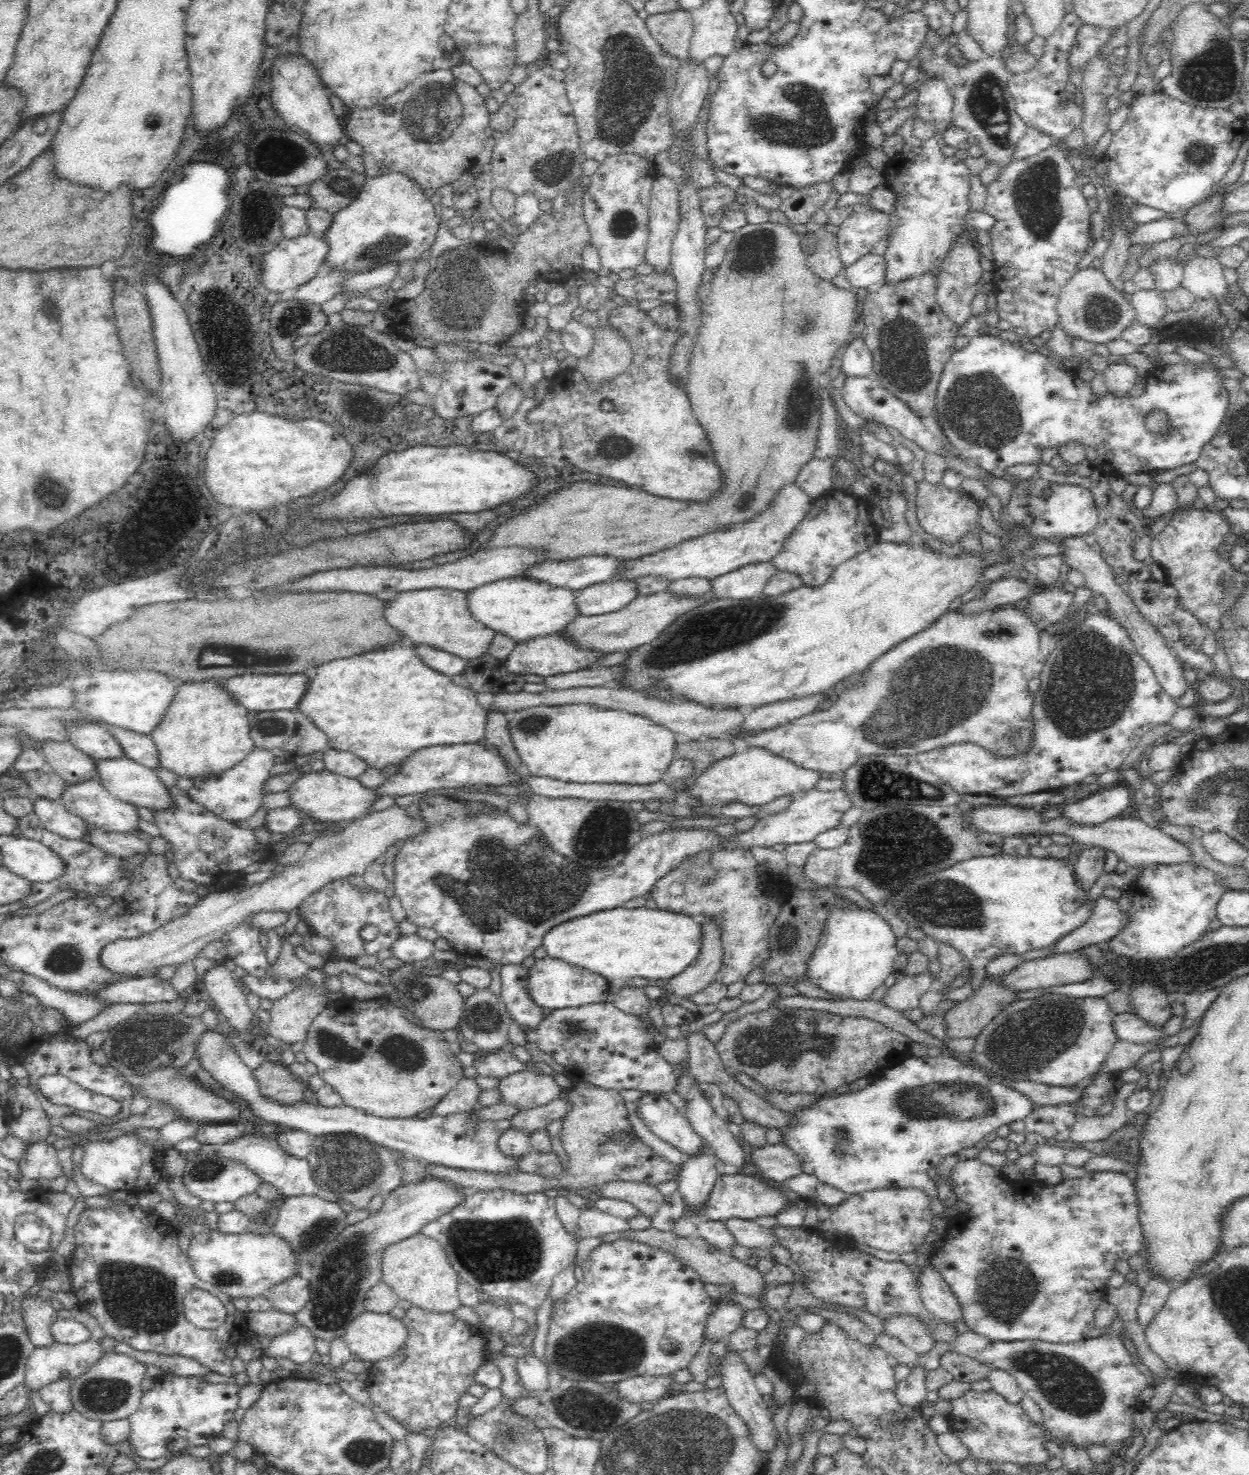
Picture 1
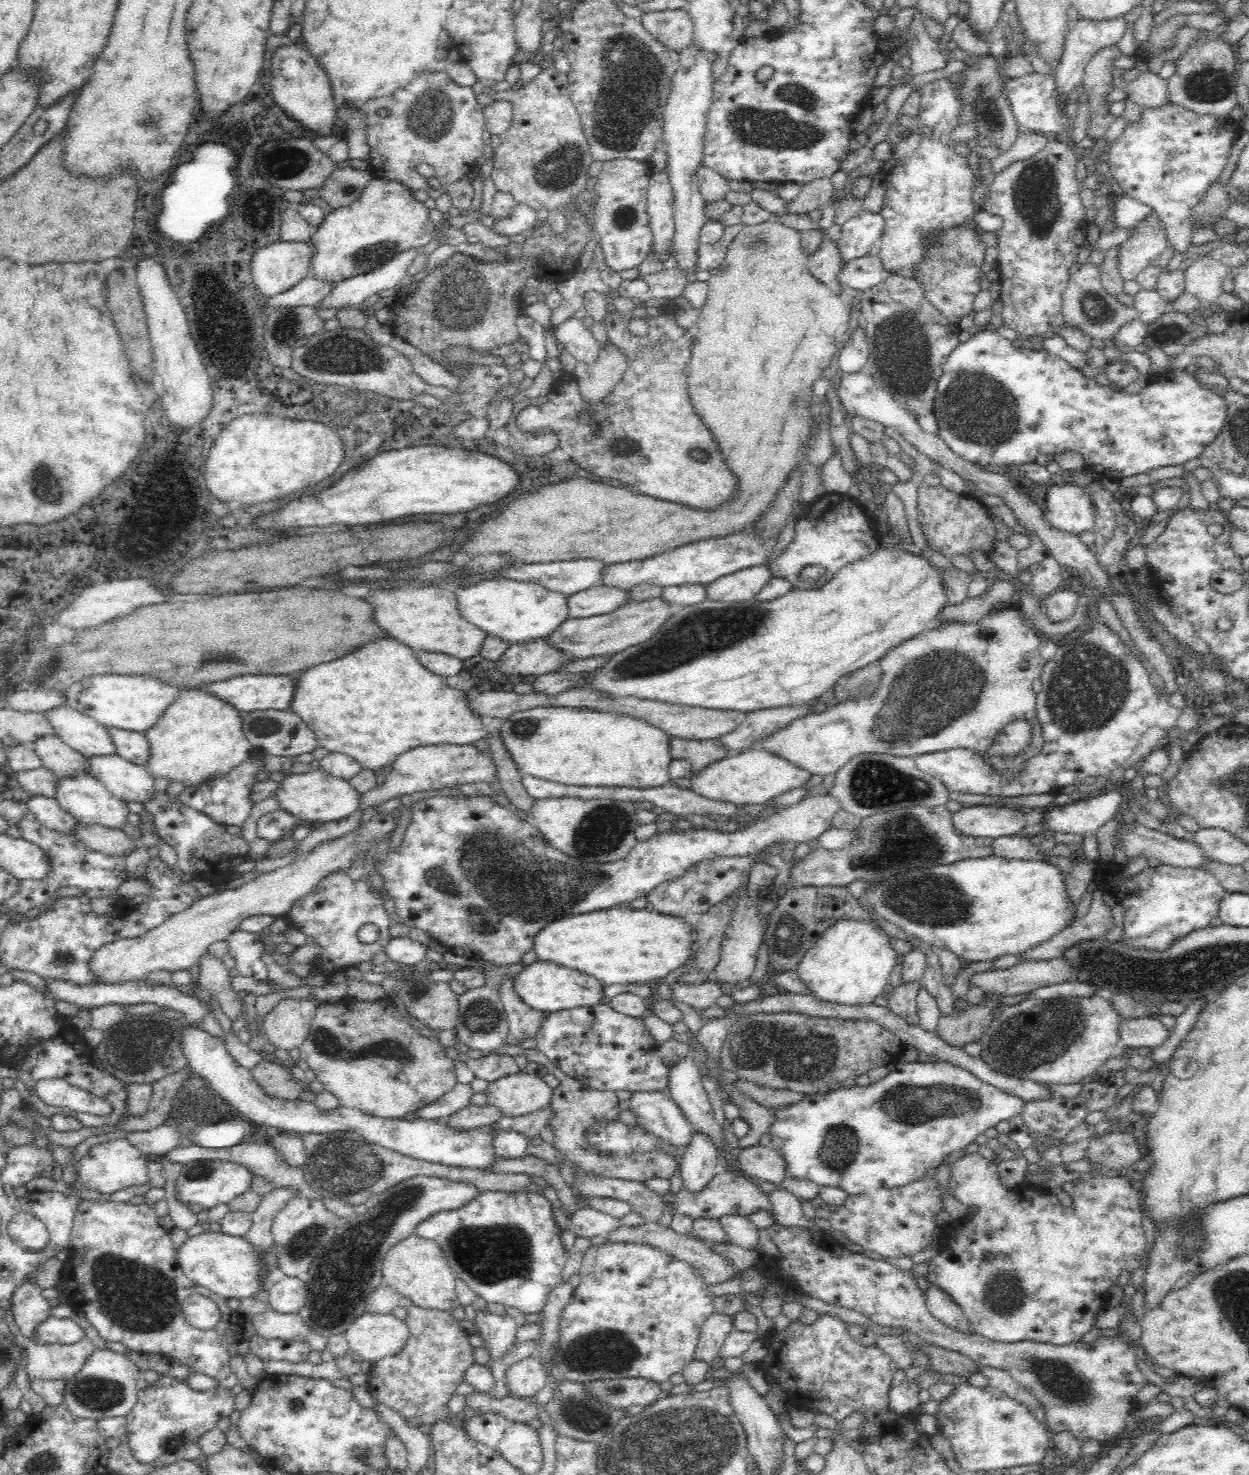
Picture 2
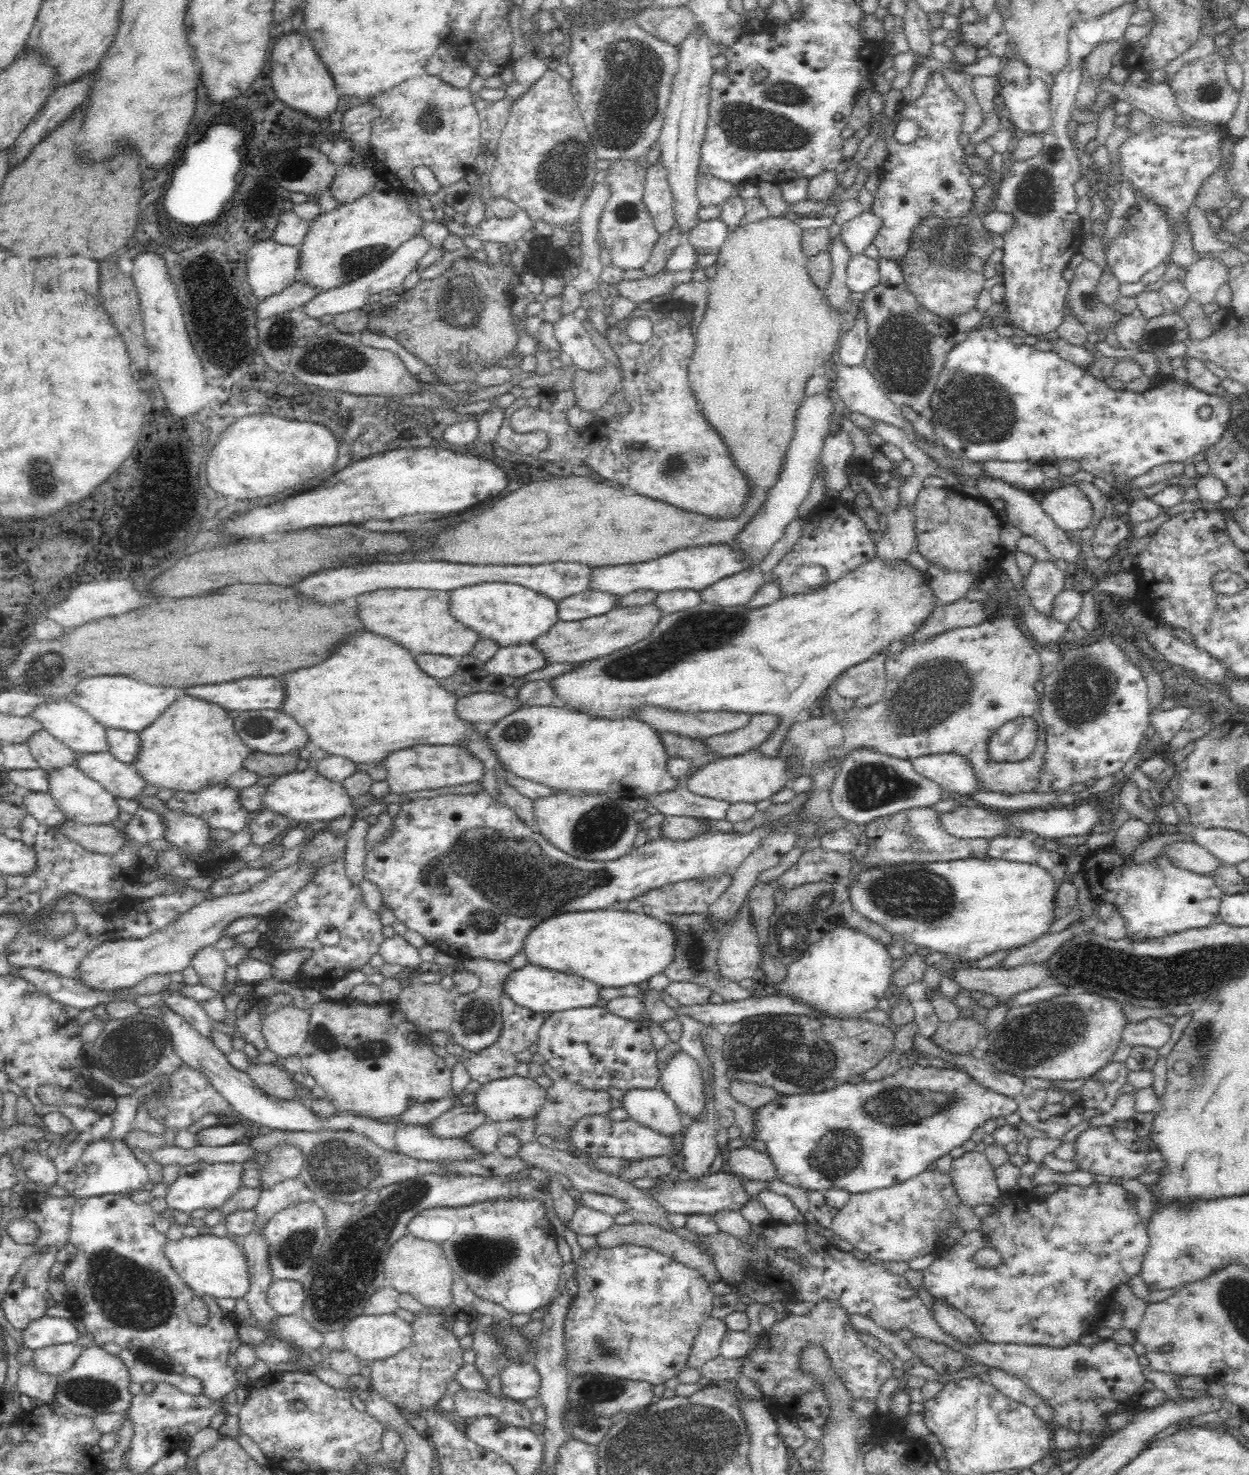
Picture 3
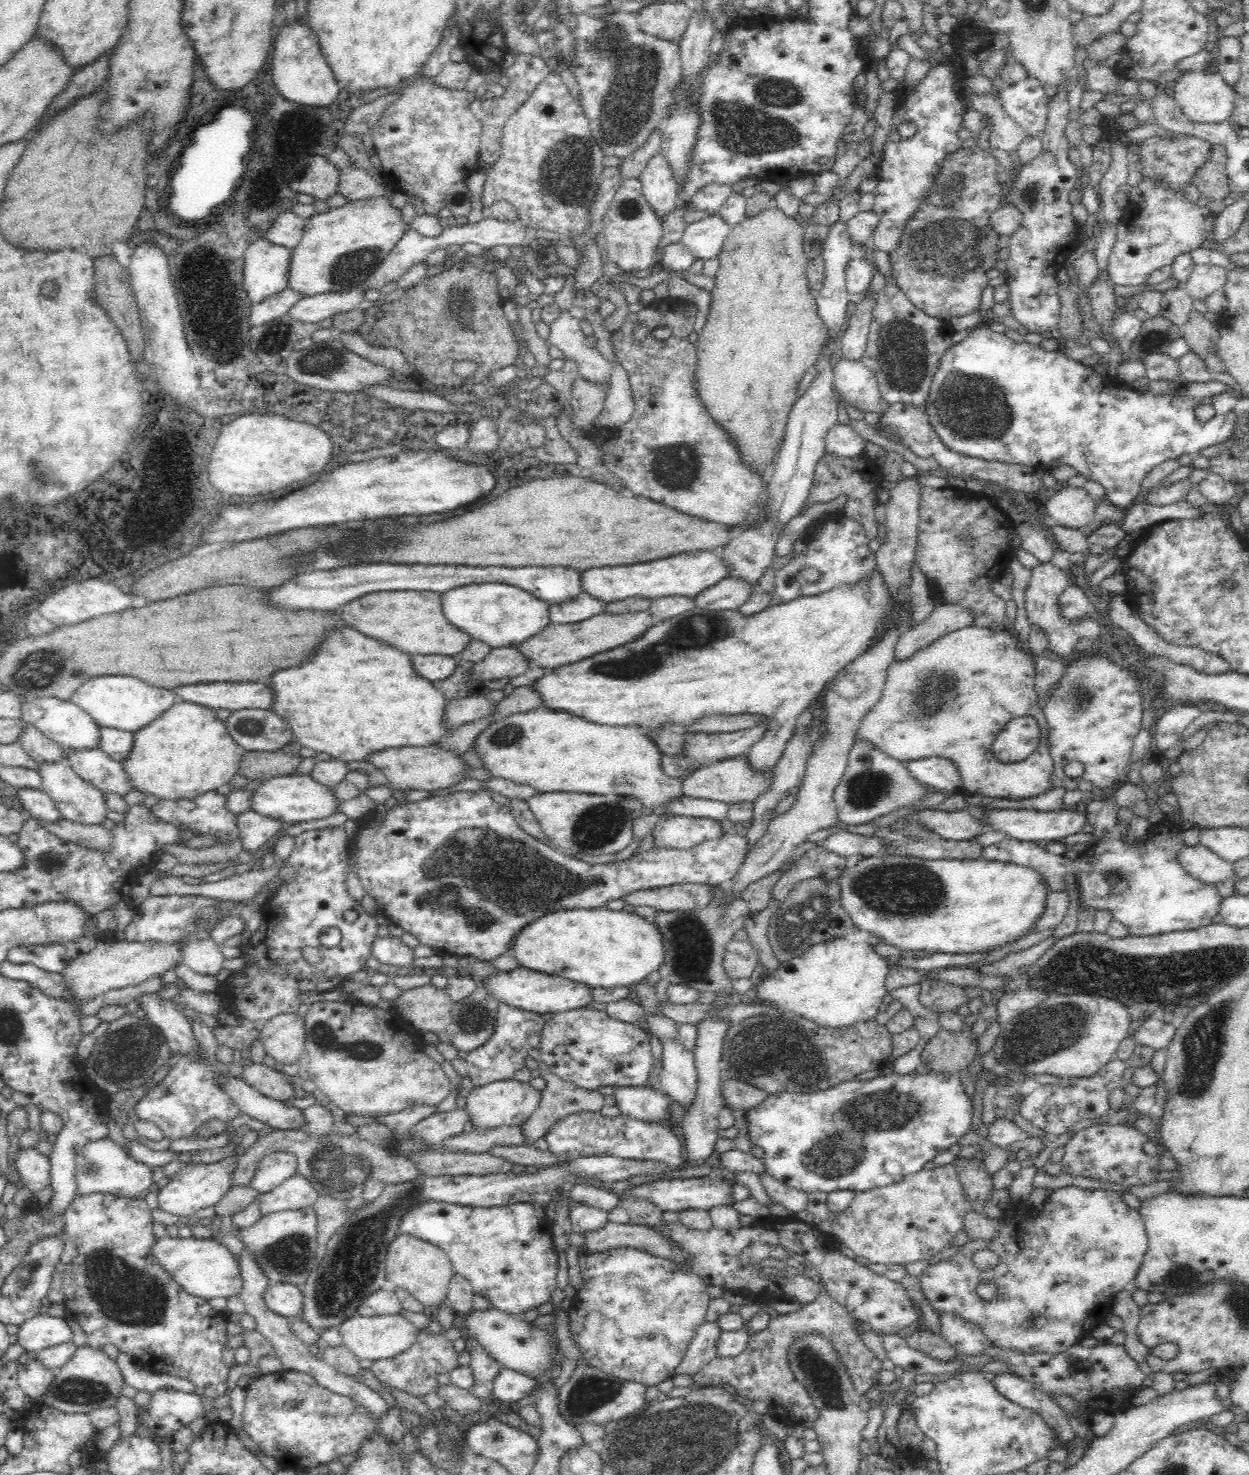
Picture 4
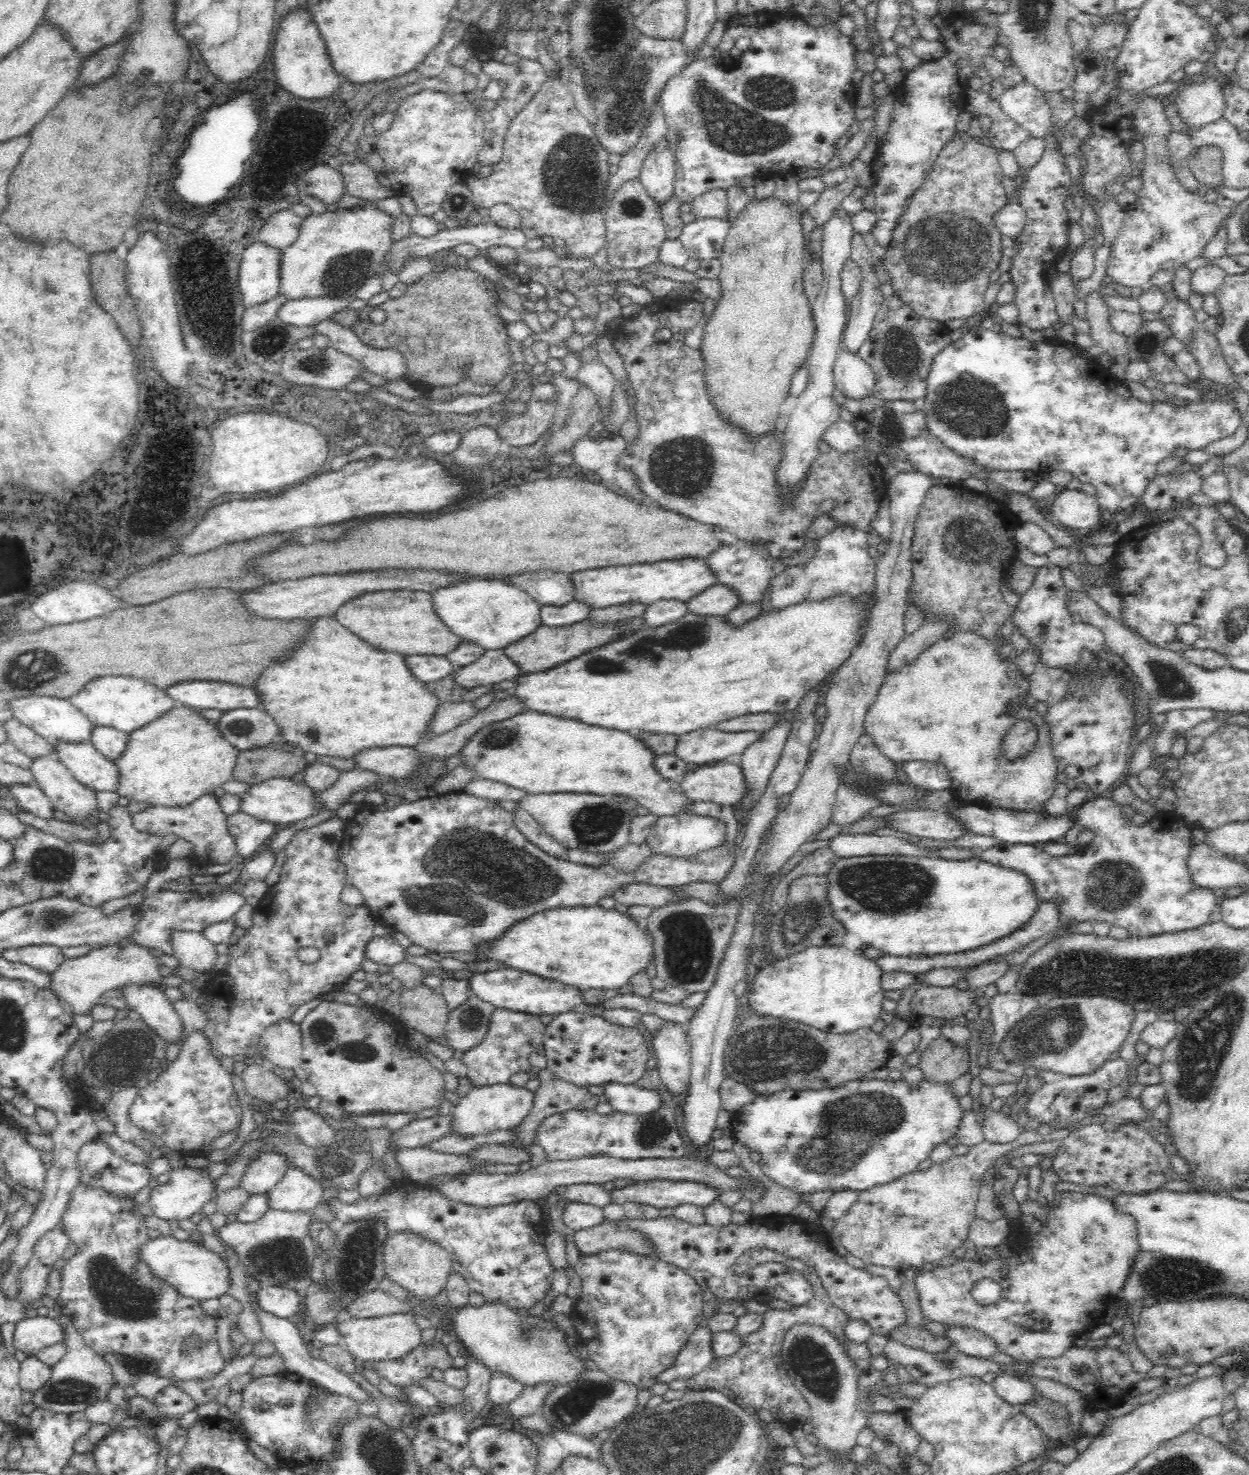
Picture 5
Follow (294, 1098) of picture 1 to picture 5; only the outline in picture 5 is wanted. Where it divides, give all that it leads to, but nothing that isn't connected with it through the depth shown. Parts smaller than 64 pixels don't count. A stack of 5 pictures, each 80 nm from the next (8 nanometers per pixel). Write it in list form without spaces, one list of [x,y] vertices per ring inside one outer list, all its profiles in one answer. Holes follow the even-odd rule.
[[[254,1061],[247,1062],[242,1079],[246,1093],[256,1100],[274,1103],[278,1100],[288,1099],[291,1088],[282,1076],[274,1074],[272,1069],[266,1070],[264,1066]]]

